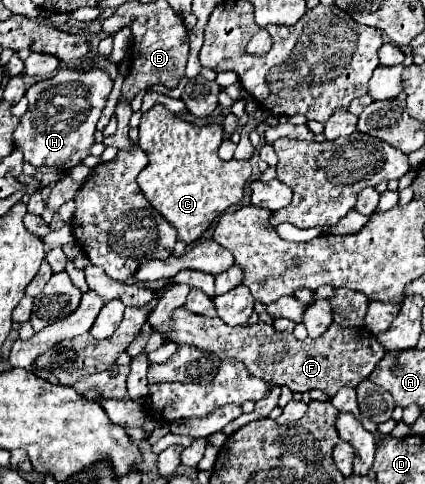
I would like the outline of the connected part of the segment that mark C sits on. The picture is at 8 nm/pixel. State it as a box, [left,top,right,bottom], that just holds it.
[137,105,251,243]

